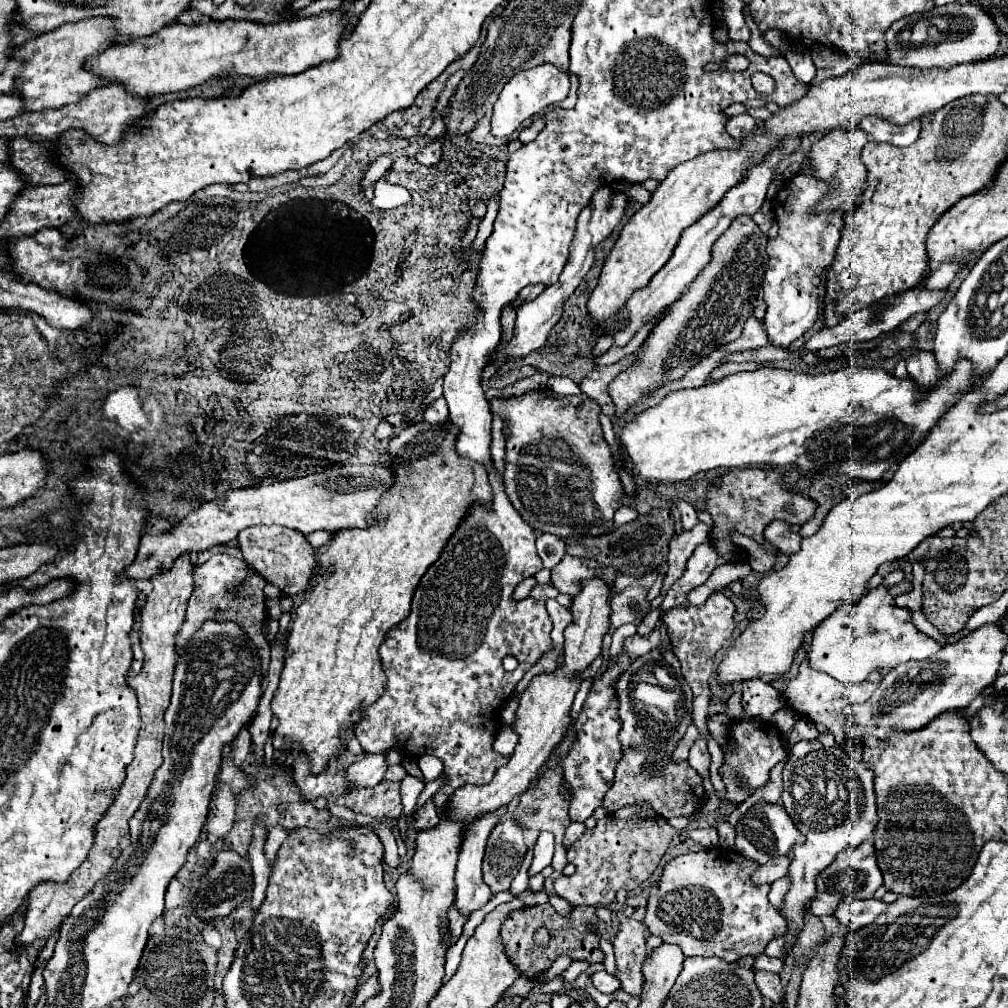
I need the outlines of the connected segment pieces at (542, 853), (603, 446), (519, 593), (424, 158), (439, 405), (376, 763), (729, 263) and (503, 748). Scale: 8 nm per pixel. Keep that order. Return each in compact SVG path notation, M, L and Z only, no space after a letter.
M540 832L536 844L534 844L534 860L530 866L530 876L538 874L542 868L550 866L554 854L554 834L550 832Z
M550 388L526 392L518 398L494 398L490 410L510 420L510 436L506 440L506 494L520 516L538 532L554 536L590 534L604 536L616 530L614 512L622 504L622 482L614 466L612 452L602 436L600 406L594 400L582 396L560 396Z
M534 577L527 578L523 580L514 591L514 599L522 600L530 595L531 589L537 581Z
M438 138L436 142L424 146L424 148L416 154L416 160L418 160L420 164L432 166L432 164L438 164L440 156L442 156L442 138Z
M438 398L438 400L430 402L430 404L424 408L424 420L426 420L426 422L440 424L440 422L446 422L446 418L448 418L448 406L446 406L444 398Z
M364 754L362 760L350 764L346 770L346 782L350 782L348 790L376 786L384 780L386 768L384 754Z
M740 216L736 222L732 222L732 226L728 226L728 230L716 240L708 266L670 306L668 314L664 314L654 326L646 346L638 354L638 362L610 384L610 396L618 414L624 414L628 406L658 386L682 378L702 356L718 350L742 334L742 326L752 310L752 302L760 294L768 258L764 250L766 242L768 238L760 234L750 216Z
M504 726L494 742L494 748L498 754L512 754L518 742L518 734L514 730L514 726Z

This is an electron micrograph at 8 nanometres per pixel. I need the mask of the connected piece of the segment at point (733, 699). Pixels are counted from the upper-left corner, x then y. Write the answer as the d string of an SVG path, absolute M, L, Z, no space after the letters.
M741 684L733 685L733 694L727 701L726 714L729 718L734 718L739 720L744 717L744 709L740 703L740 698L742 698Z

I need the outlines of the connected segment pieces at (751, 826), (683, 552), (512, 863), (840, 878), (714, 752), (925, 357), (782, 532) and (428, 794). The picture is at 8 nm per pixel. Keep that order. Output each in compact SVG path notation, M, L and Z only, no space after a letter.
M754 804L736 824L736 850L760 864L766 864L776 856L788 854L792 846L802 842L804 842L804 834L798 832L790 816L778 804Z
M698 522L692 530L676 534L670 542L670 554L668 554L668 574L664 578L664 586L662 590L666 592L684 572L684 566L688 562L688 558L692 556L694 548L702 542L710 540L710 528L702 522Z
M510 818L498 822L490 832L482 866L484 882L490 886L492 894L510 888L524 854L526 844L522 828Z
M866 840L862 842L860 846L856 848L848 848L844 850L818 878L818 898L810 902L808 906L808 912L812 912L814 916L832 916L834 910L838 908L838 904L846 898L846 896L852 896L858 898L870 898L874 896L874 892L882 886L882 872L876 864L876 856L874 856L874 842L872 840Z
M708 736L708 750L710 750L710 758L712 758L710 774L718 774L720 766L724 764L724 750L716 744L716 740L712 736Z
M918 352L906 360L908 376L920 386L920 392L930 390L934 382L938 382L938 368L932 352Z
M780 520L772 522L772 524L766 528L764 536L766 536L766 540L768 540L772 546L778 548L778 552L782 552L782 554L786 554L786 556L798 552L800 540L802 540L802 538L798 536L798 532L792 532L790 526L786 526L786 524L780 522Z
M437 778L436 780L432 782L426 783L423 791L421 792L418 798L417 806L414 812L416 812L429 799L431 799L431 797L437 792L440 786L442 786L442 784L444 784L444 780L442 780L441 778Z

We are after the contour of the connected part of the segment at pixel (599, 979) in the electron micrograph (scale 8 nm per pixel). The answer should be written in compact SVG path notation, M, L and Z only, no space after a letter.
M596 972L592 976L592 982L594 982L594 988L598 992L604 992L604 994L614 994L616 990L620 990L620 980L608 972Z

